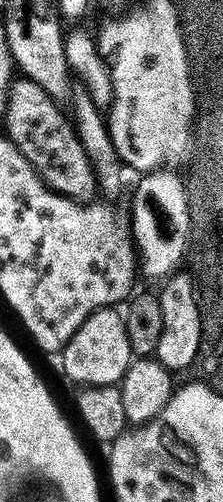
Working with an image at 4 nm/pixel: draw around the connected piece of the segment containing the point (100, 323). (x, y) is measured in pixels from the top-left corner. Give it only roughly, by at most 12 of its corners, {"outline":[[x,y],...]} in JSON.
{"outline":[[103,307],[59,359],[76,385],[119,384],[134,360],[125,316]]}

